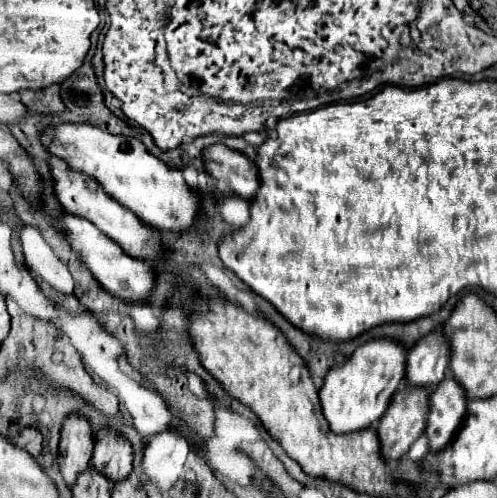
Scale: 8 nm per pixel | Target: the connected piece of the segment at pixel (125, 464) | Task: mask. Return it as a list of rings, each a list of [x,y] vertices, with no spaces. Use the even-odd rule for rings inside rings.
[[[101,428],[95,436],[91,464],[103,474],[107,474],[113,482],[123,480],[133,468],[133,446],[113,428]]]

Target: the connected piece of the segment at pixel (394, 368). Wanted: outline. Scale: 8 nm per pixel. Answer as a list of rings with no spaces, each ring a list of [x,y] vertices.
[[[373,338],[373,340],[367,340],[365,344],[361,344],[349,356],[349,360],[343,366],[331,368],[325,376],[321,390],[319,390],[323,414],[325,414],[331,430],[335,434],[347,434],[347,432],[361,430],[361,428],[375,428],[375,424],[379,422],[379,418],[387,410],[391,396],[395,394],[399,384],[405,380],[405,360],[407,360],[407,348],[399,340],[395,340],[395,338]]]

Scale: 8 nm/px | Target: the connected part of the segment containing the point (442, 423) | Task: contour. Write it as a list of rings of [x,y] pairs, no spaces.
[[[447,376],[439,386],[431,392],[429,398],[431,412],[427,416],[427,436],[429,446],[433,452],[443,450],[447,442],[455,438],[455,432],[463,424],[463,414],[467,412],[467,396],[463,394],[463,388],[453,382],[451,376]]]

